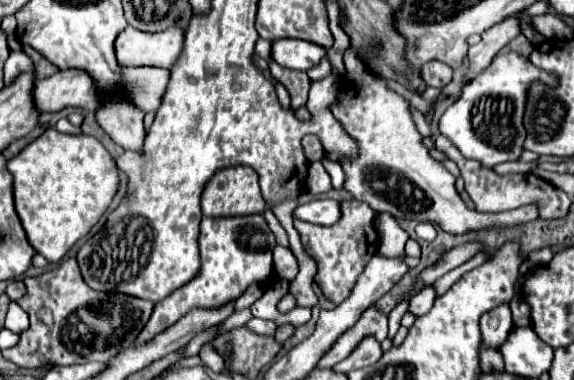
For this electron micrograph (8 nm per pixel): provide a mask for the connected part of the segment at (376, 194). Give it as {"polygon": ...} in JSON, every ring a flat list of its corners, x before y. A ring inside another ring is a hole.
{"polygon":[[352,47,344,53,344,65,346,65,348,75,340,79,340,91,338,91,338,99,332,103,332,113,344,125,346,133,358,141,358,147,360,147,358,159,342,161,342,167,346,173,344,189,350,191,354,199,368,203,374,211,380,211,380,213,386,211,398,219,418,219,418,221,438,223,448,233,478,231,478,229,492,227,492,225,500,225,500,227,518,225,518,223,526,223,538,217,538,207,534,205,524,205,506,213,478,213,474,209,468,209,454,187,454,175,450,175,438,161,434,161,428,155,428,149,420,143,422,135,418,133,414,119,408,111,408,101,400,97,398,93,390,91,384,85,384,81,376,81,366,61,360,59]]}

